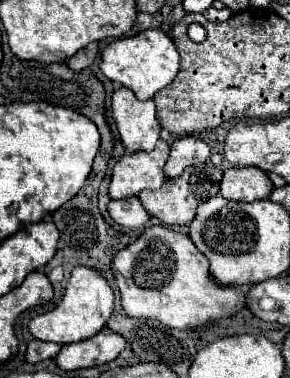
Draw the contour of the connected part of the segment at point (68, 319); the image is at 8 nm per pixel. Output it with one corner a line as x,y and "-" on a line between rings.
78,266
72,270
72,276
66,284
62,302
52,312
36,316
28,324
28,330
34,338
46,340
46,342
56,342
60,346
72,344
72,342
82,342
86,338
92,338
106,326
112,310
114,310
114,292
112,292
110,284
106,282
106,278
100,272
96,272
94,268

